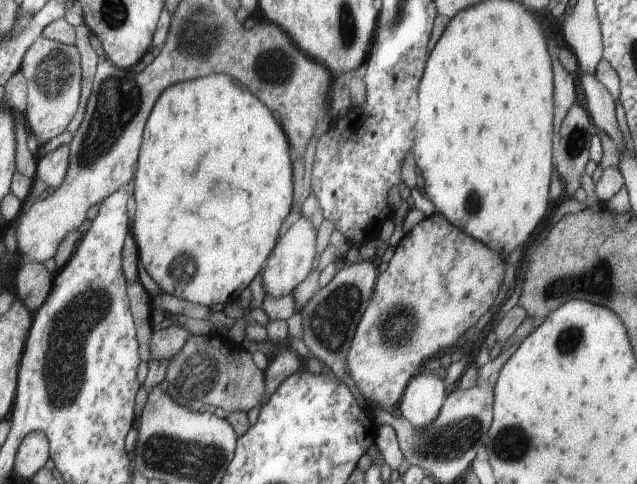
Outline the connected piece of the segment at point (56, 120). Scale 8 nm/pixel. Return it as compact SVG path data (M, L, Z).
M41 36L28 49L20 70L28 81L26 120L38 146L42 146L55 139L59 133L67 131L79 109L83 83L82 52L76 45Z

